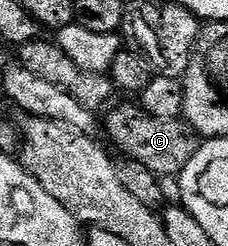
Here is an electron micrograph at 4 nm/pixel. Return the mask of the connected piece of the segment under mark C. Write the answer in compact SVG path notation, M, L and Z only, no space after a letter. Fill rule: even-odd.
M137 103L111 107L104 116L104 128L114 139L123 157L148 166L159 178L177 177L188 166L200 143L198 131L185 118L164 118L148 114Z

